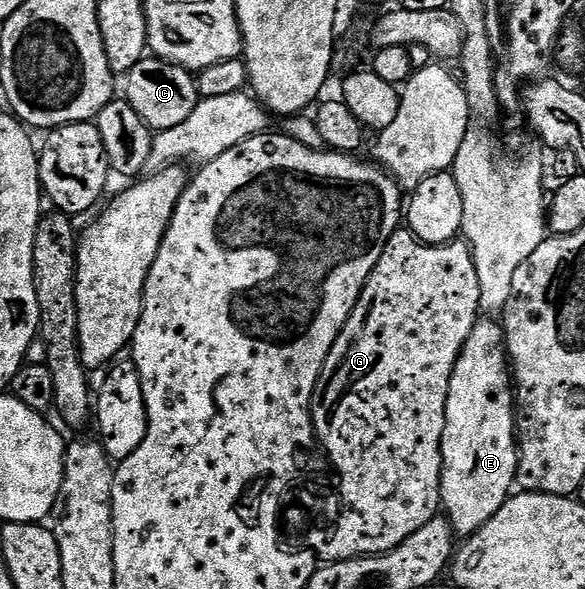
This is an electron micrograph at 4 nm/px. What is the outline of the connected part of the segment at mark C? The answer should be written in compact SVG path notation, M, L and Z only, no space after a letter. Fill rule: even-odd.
M146 58L139 61L130 72L124 73L125 92L124 99L143 118L143 122L154 133L171 130L171 126L179 126L179 122L187 122L191 110L195 110L199 99L197 82L194 73L180 68L170 60Z

